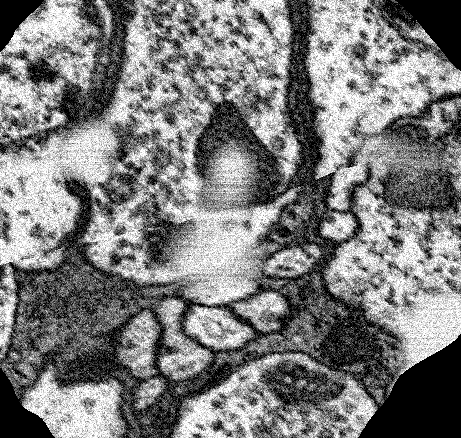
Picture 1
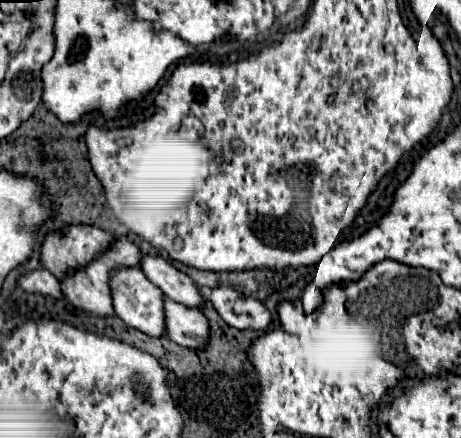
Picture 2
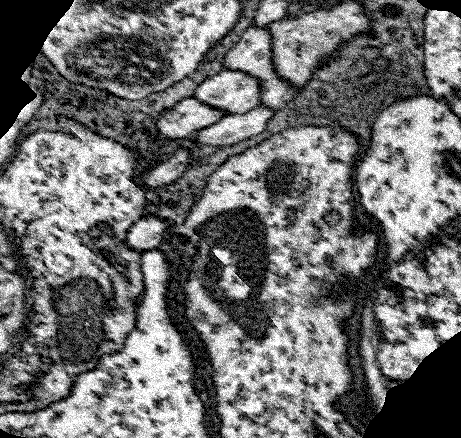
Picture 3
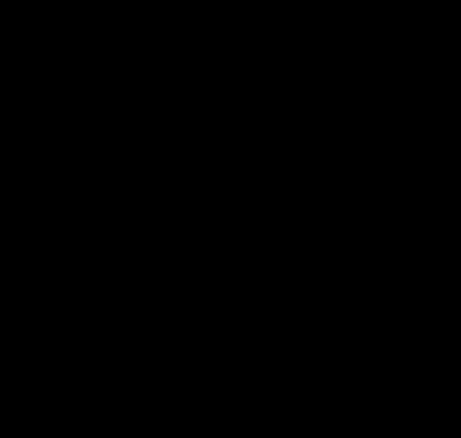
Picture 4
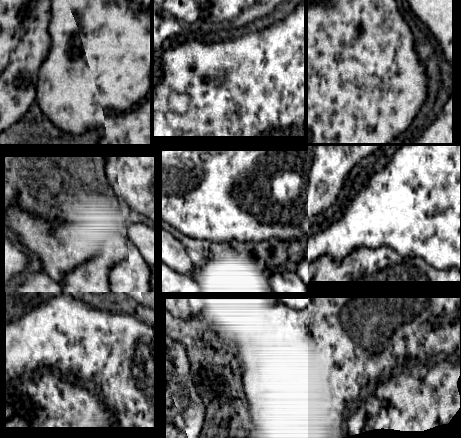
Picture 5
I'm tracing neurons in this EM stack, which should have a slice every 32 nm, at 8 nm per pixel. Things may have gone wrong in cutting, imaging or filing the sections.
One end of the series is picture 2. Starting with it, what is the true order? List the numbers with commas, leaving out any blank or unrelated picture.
2, 1, 5, 3

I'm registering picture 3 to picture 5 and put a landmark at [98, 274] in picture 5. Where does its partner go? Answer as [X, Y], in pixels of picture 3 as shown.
[253, 70]

